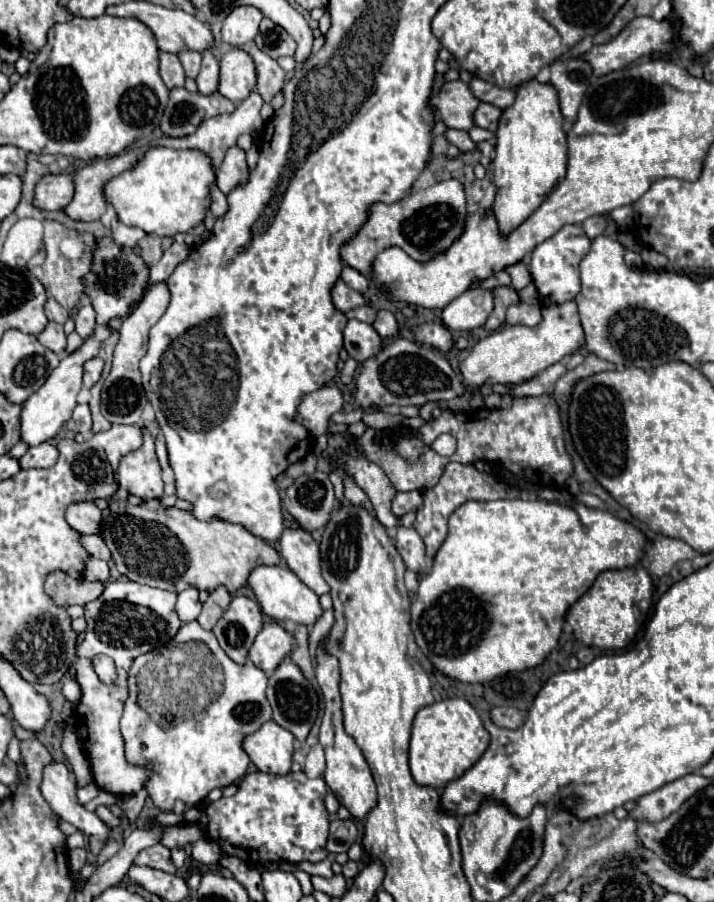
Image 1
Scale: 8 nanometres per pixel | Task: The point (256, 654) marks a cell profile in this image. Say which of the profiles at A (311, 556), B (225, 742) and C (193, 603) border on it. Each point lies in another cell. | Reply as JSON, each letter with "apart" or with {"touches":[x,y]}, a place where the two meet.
{"A":"apart","B":{"touches":[259,667]},"C":"apart"}

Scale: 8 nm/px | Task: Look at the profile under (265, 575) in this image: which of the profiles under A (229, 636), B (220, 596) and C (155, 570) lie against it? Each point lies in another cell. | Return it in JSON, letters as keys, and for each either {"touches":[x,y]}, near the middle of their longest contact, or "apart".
{"A":{"touches":[261,608]},"B":"apart","C":{"touches":[258,566]}}

